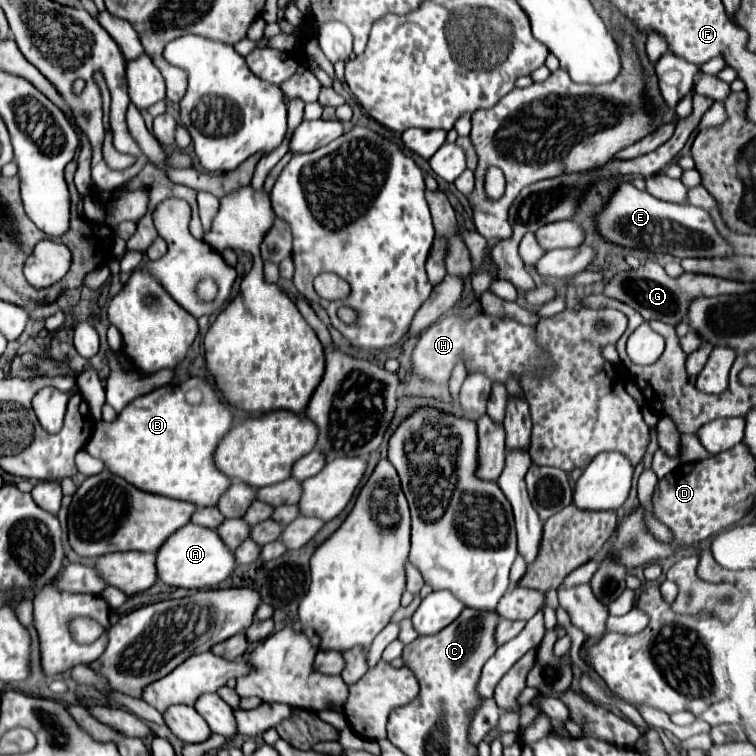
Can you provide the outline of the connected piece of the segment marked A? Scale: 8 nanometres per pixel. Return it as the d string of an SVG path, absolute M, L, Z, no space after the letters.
M184 525L162 545L162 549L156 553L156 565L158 565L158 577L172 587L182 589L214 589L228 577L232 577L236 569L236 557L234 551L230 551L224 541L220 539L216 529L208 529L202 525Z

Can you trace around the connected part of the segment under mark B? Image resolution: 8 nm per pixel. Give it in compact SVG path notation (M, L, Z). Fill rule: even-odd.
M190 377L182 383L168 383L148 395L136 397L136 401L126 405L112 423L100 421L98 425L106 429L110 441L106 443L98 437L96 425L94 437L86 443L86 451L102 459L112 473L138 485L138 489L194 501L198 507L210 507L216 505L232 485L230 477L226 477L214 463L214 451L220 439L232 429L232 421L234 415L220 399L216 387L204 377ZM192 389L200 389L202 393L198 405L186 401L186 393Z

